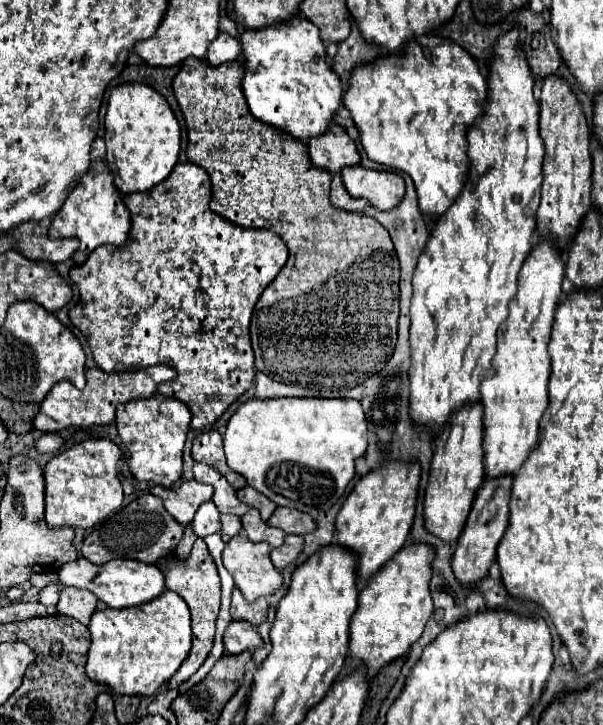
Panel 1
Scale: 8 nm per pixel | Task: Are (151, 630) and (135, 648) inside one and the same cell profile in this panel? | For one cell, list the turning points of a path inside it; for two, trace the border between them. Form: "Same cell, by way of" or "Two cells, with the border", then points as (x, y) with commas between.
Same cell, by way of (140, 639)

